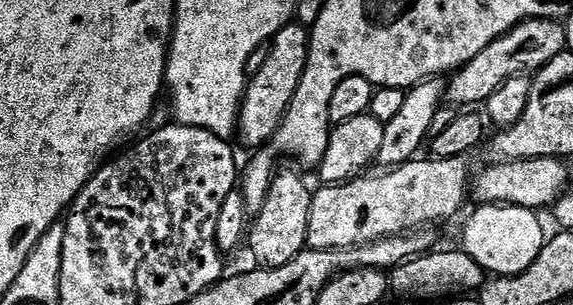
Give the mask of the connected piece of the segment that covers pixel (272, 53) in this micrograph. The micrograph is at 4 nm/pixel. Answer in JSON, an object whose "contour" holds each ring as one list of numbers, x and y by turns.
{"contour":[[288,23,281,31,273,34,273,40,266,50,267,58,264,59,263,66,256,71,255,77,253,73,250,78,247,92,243,94,243,106,239,109,237,137,240,137,251,151,262,149,273,139,273,135,277,135,289,111,289,103,293,103,293,95,297,95,301,75,305,75,310,42,308,30,298,23]]}

